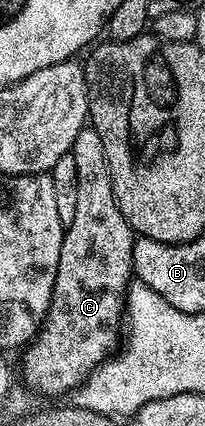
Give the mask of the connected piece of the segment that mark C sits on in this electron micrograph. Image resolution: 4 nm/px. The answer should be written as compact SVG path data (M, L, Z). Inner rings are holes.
M91 127L78 131L78 139L74 139L71 153L78 171L78 204L74 211L74 223L70 223L64 230L62 255L58 255L58 275L54 279L52 302L39 333L25 350L27 353L24 359L25 383L34 392L45 393L48 397L56 397L67 389L79 389L91 378L92 372L98 366L117 352L122 341L122 322L126 317L126 294L134 277L132 256L136 237L116 202L112 190L114 170L108 166L106 147L102 147L102 135L98 135L98 131Z

